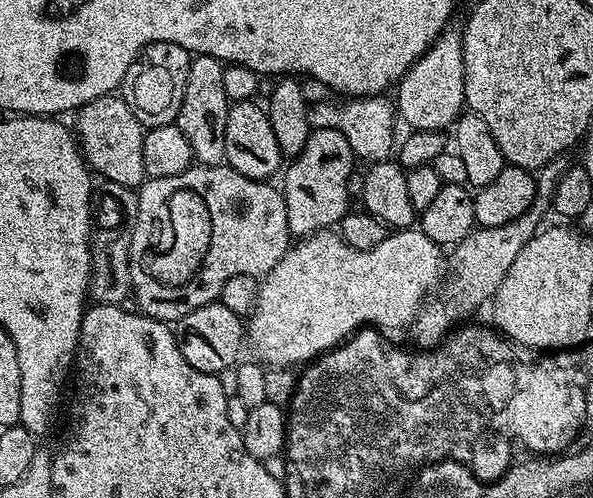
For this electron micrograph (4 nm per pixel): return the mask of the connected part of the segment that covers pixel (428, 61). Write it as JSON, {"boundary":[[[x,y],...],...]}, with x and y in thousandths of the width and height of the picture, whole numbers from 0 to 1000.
{"boundary":[[[754,60],[720,96],[718,106],[680,149],[668,171],[668,225],[686,249],[686,259],[707,265],[708,261],[728,261],[745,265],[757,259],[771,243],[782,223],[786,191],[782,189],[782,116],[779,114],[779,68],[777,62]]]}

